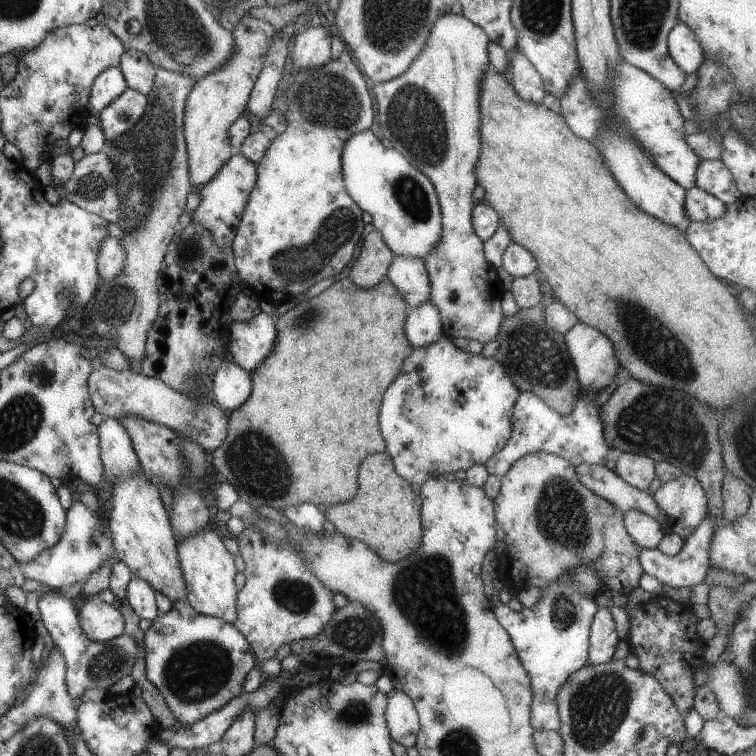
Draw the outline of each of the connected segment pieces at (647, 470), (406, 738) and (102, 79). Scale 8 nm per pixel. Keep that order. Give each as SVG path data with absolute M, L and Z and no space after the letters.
M621 451L615 460L615 474L626 484L641 491L648 491L655 475L655 462L647 456Z
M394 688L386 696L385 715L390 738L405 749L413 747L416 744L419 722L411 700Z
M108 67L94 80L90 87L88 108L91 112L99 114L111 100L121 95L128 87L123 74L118 67Z

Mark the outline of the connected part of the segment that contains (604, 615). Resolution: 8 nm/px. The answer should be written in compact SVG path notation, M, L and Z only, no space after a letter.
M599 608L593 616L588 637L588 663L601 665L612 660L620 642L607 608Z

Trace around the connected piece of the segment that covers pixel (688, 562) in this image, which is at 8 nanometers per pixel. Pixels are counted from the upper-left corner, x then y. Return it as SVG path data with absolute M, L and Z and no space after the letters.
M707 513L691 532L691 535L684 540L684 544L678 554L667 557L656 549L641 549L638 562L642 573L655 578L662 586L667 586L667 588L692 587L701 583L709 568L709 561L707 561L708 545L715 528L716 520Z

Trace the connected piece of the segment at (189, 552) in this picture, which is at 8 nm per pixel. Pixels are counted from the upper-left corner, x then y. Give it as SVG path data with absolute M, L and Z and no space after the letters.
M210 530L177 541L178 566L184 581L185 601L189 607L202 616L220 619L224 624L233 625L236 618L237 588L233 556L223 547L221 540Z

